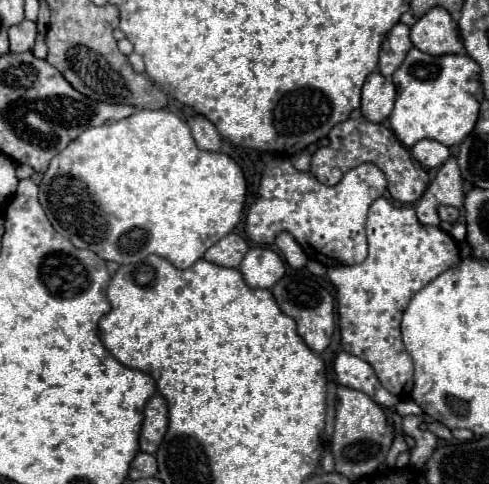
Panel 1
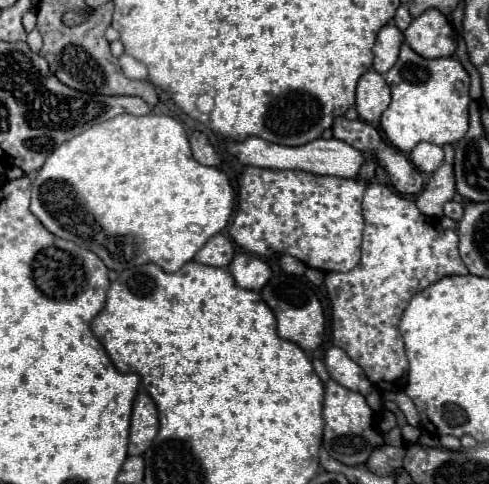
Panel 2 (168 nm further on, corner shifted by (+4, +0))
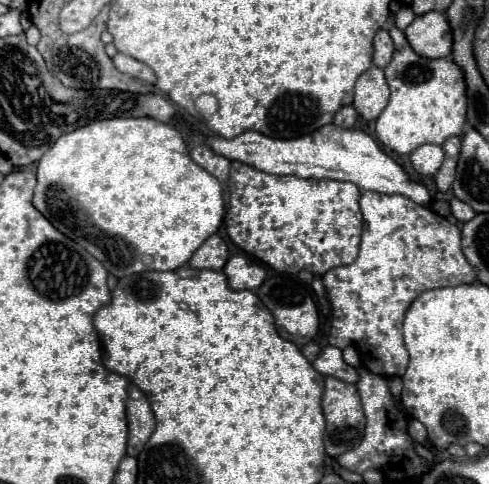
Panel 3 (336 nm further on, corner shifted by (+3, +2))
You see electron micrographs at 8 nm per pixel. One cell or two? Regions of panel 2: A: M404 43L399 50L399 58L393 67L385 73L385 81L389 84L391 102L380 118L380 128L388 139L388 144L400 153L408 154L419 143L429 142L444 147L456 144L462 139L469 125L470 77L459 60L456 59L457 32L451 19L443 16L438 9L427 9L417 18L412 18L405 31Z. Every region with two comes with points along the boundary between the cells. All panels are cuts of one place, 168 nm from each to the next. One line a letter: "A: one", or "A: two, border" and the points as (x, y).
A: two, border (404, 42), (426, 58), (455, 56)

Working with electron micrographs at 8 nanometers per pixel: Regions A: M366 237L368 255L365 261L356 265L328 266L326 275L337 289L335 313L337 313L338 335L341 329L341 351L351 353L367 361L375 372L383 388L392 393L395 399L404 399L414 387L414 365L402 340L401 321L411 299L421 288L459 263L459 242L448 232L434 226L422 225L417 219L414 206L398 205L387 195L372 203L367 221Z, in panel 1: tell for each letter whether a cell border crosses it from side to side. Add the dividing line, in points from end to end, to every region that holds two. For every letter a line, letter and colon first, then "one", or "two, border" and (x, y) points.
A: one

